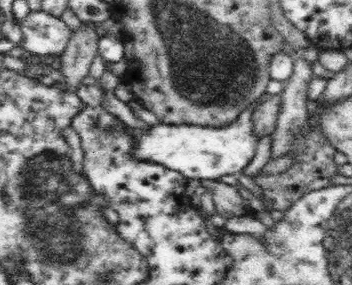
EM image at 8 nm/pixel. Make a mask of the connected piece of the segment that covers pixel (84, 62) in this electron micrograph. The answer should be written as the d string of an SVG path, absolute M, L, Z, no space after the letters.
M81 23L80 28L71 33L65 50L60 54L60 71L65 82L77 90L81 81L89 76L93 58L98 54L98 35L91 23Z

